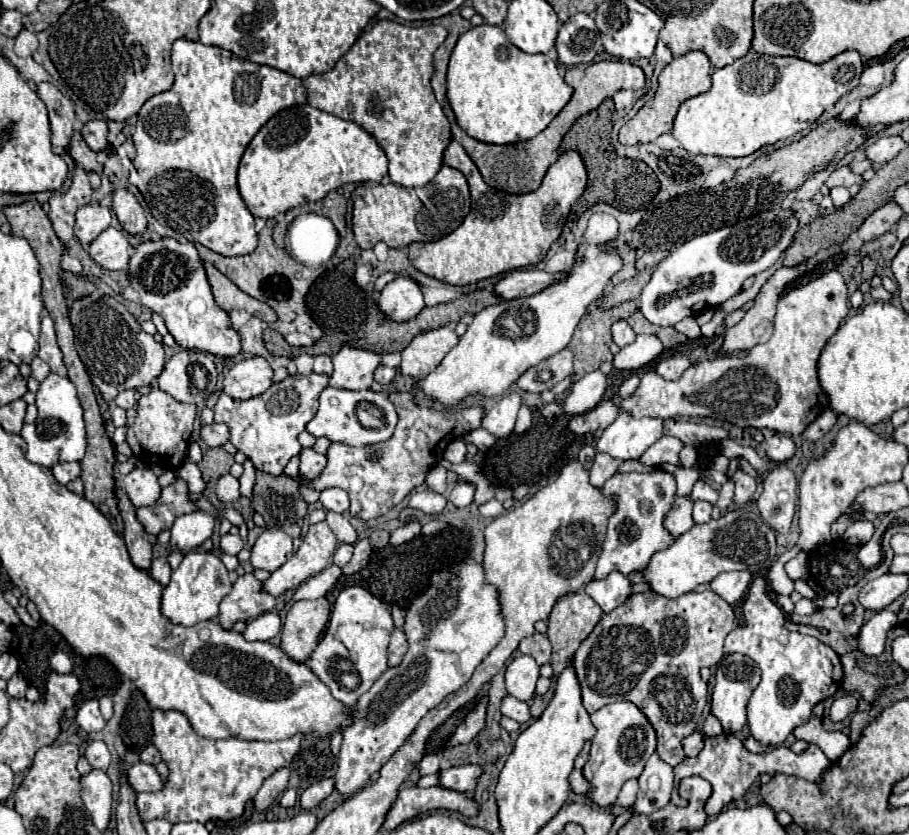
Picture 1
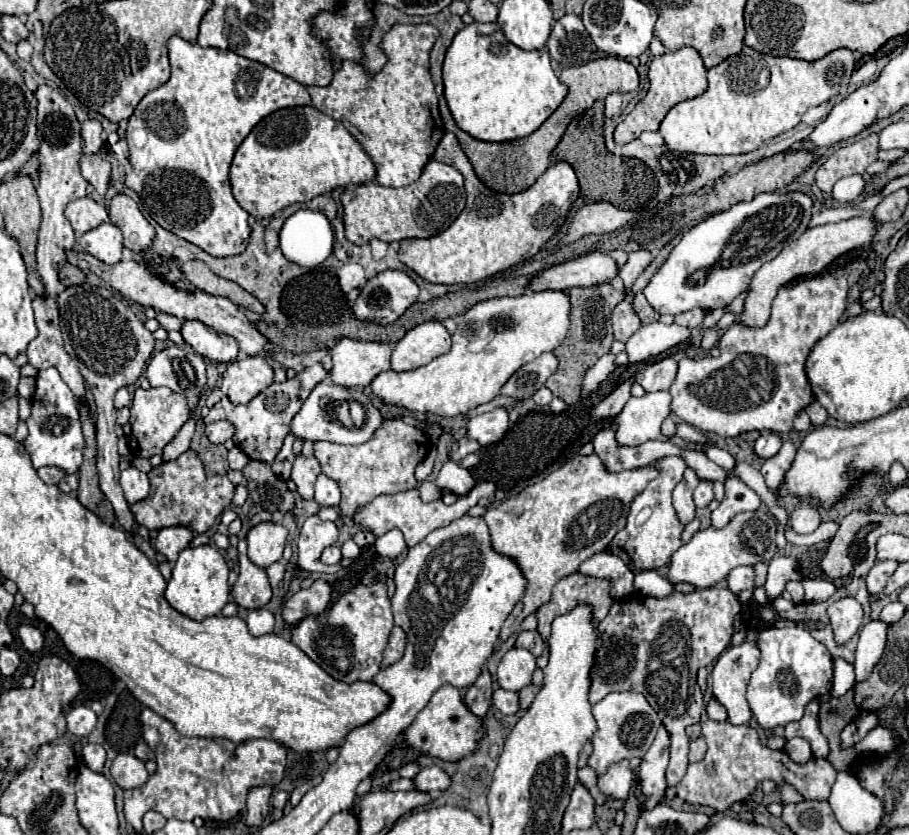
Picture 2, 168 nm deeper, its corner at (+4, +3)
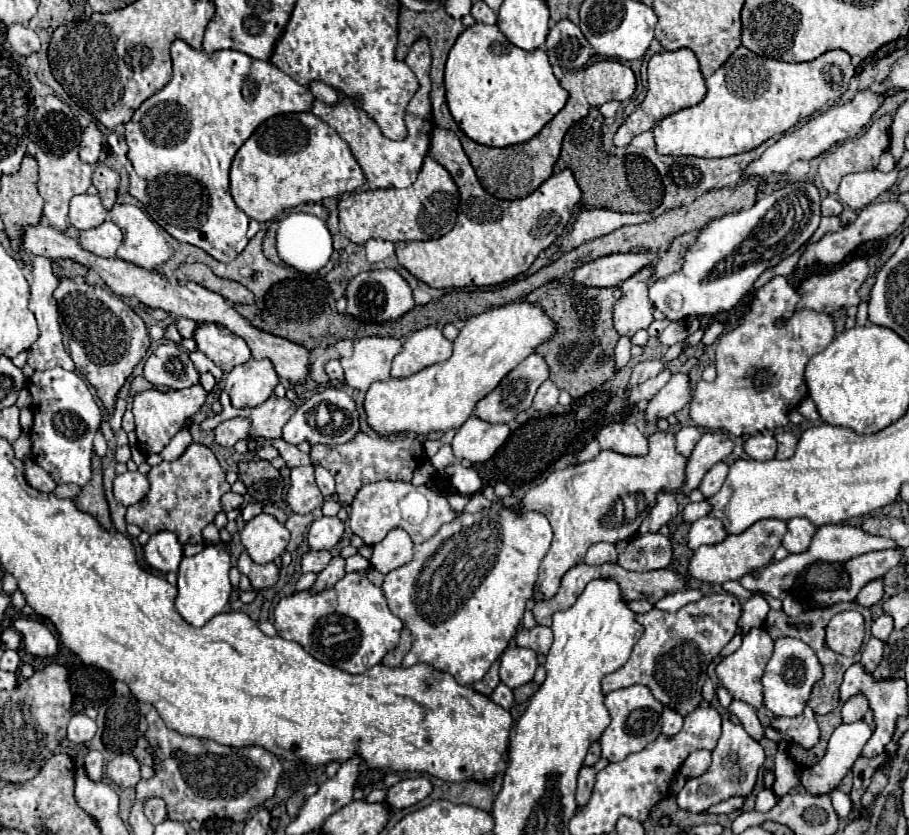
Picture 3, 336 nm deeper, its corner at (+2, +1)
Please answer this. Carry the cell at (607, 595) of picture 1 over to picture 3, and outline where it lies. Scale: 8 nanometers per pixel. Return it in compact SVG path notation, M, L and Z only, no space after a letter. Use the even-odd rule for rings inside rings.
M595 543L589 547L585 555L587 565L603 565L603 563L615 563L617 561L617 551L613 543Z

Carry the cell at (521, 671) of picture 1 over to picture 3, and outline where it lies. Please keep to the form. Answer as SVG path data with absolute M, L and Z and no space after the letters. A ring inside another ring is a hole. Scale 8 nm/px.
M509 647L501 655L501 665L499 665L501 681L511 689L525 685L533 679L537 665L539 663L535 651L529 651L525 647Z

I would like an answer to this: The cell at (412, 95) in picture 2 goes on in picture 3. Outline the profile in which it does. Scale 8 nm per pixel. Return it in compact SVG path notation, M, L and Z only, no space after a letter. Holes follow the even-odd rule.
M425 37L419 39L417 43L413 43L413 47L409 49L405 61L413 69L417 79L421 81L421 87L417 89L417 93L409 101L407 115L405 115L405 123L407 123L409 135L403 141L389 141L387 137L383 137L383 133L379 131L375 121L369 119L365 111L359 111L353 105L351 99L343 99L333 107L329 107L329 105L325 105L321 101L313 103L313 115L323 119L327 125L331 125L339 133L339 137L351 147L353 157L357 159L357 163L361 165L361 169L365 173L369 189L389 189L389 187L409 187L409 185L413 185L417 175L419 175L419 169L423 165L423 159L425 159L425 155L429 151L429 133L431 133L431 127L433 127L431 101L429 101L429 91L431 91L431 81L429 81L431 51L429 51L429 43L427 43Z

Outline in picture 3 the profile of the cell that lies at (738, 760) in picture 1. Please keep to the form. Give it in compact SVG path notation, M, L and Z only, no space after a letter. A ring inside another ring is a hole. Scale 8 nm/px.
M725 719L723 733L713 751L713 763L711 763L709 771L697 779L689 779L685 783L685 787L677 793L679 809L689 811L689 813L701 813L701 811L707 811L711 805L725 801L729 797L735 797L735 795L747 797L755 787L757 773L763 767L763 761L765 761L765 751L761 747L761 743L751 739L747 735L747 731L743 729L743 725L737 725L729 719Z

